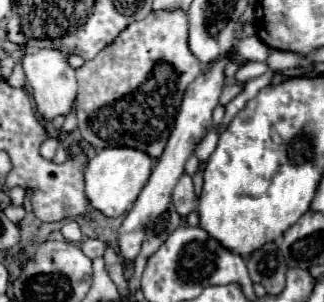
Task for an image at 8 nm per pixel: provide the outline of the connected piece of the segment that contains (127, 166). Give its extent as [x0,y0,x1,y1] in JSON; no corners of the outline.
[85,148,155,216]

